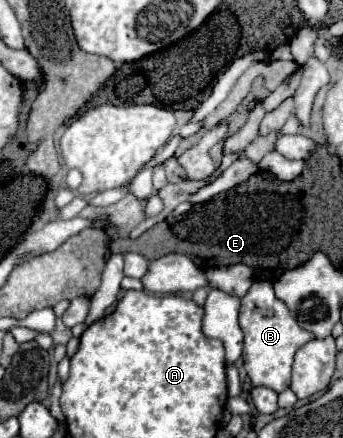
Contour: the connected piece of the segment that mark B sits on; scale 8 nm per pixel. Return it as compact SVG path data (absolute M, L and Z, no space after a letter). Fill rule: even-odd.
M272 282L252 284L252 288L242 298L238 322L244 332L244 352L242 352L244 368L248 372L248 378L254 382L254 386L268 386L276 392L288 388L294 354L300 346L310 342L314 336L302 330L296 324L296 320L292 320L286 304L276 298Z

